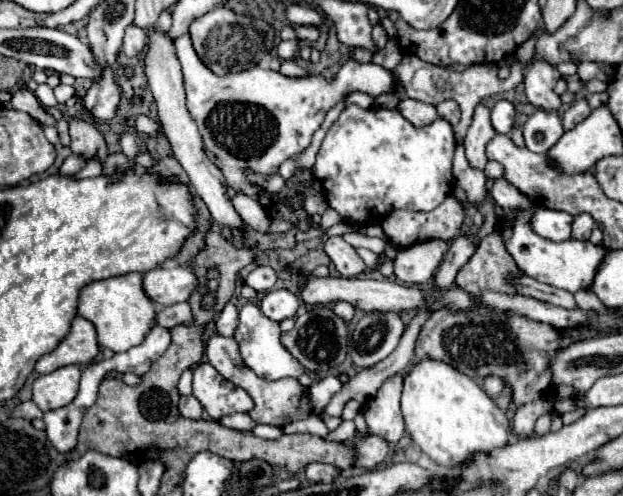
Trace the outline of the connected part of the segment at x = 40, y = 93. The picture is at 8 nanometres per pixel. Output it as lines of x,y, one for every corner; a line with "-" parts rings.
41,84
41,86
35,90
35,96
37,96
37,100
41,102
41,106
45,106
45,108
57,106
55,94
53,94
53,90
51,90
47,84

